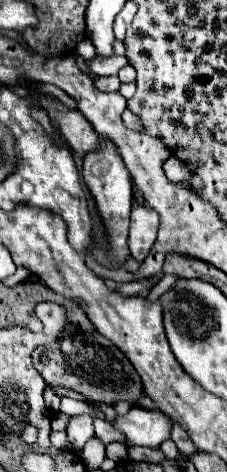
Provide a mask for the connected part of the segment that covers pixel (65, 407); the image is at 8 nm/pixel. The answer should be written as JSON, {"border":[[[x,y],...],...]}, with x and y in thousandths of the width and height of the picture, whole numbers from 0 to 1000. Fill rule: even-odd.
{"border":[[[278,841],[269,843],[260,871],[304,881],[383,877],[383,854],[308,841]]]}

